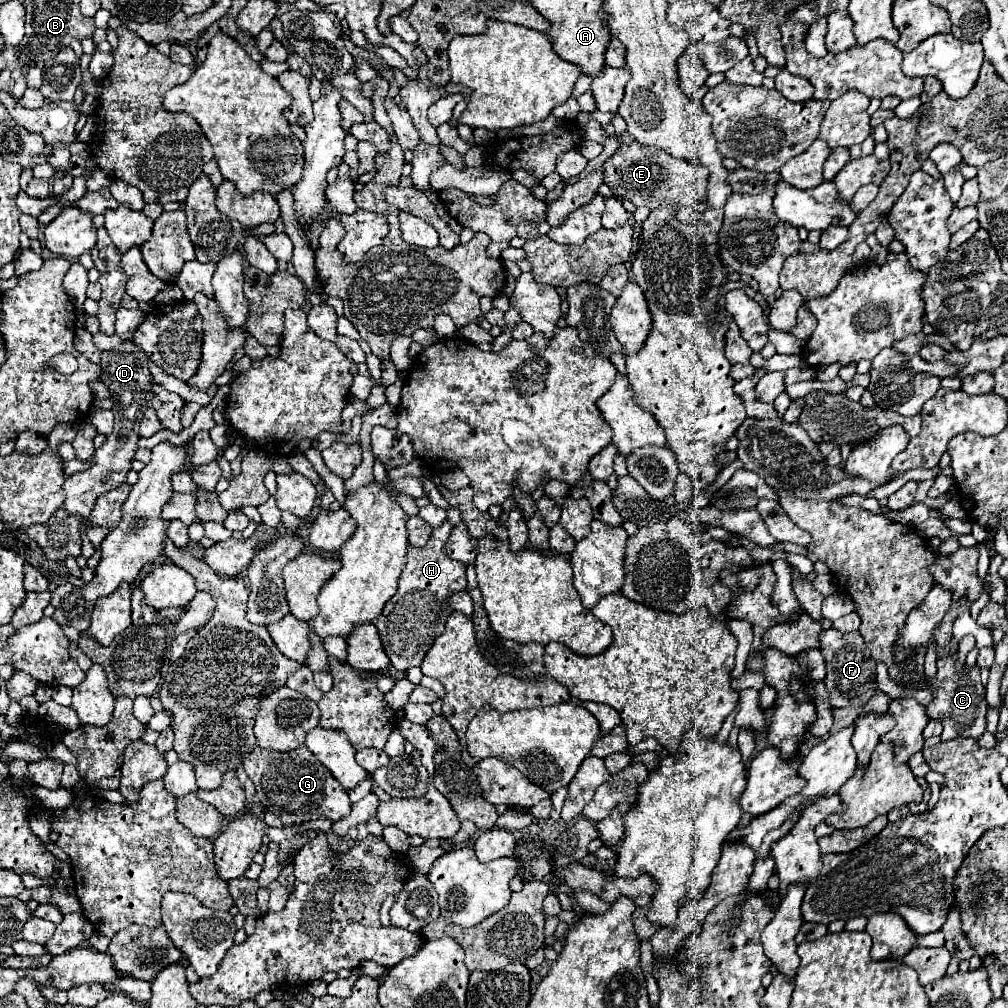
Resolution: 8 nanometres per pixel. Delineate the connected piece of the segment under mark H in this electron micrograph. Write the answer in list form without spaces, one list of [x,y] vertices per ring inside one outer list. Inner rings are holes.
[[[444,521],[442,527],[432,531],[428,543],[422,549],[408,547],[408,561],[398,579],[398,591],[386,603],[380,617],[374,621],[380,633],[382,647],[390,657],[390,663],[398,671],[406,671],[422,663],[434,639],[444,631],[446,619],[450,615],[448,599],[454,593],[466,589],[466,565],[450,559],[444,551],[450,531],[452,531],[452,525]]]

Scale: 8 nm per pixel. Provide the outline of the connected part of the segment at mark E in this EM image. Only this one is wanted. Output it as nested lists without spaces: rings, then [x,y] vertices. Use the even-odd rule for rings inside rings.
[[[638,141],[634,143],[622,143],[616,153],[606,159],[604,163],[604,183],[612,189],[614,197],[622,197],[632,201],[634,205],[644,205],[644,207],[662,207],[662,205],[694,205],[700,199],[688,199],[686,193],[686,185],[694,181],[694,169],[696,165],[686,163],[684,159],[674,159],[670,155],[666,155],[664,151],[656,149],[656,147],[646,147]]]

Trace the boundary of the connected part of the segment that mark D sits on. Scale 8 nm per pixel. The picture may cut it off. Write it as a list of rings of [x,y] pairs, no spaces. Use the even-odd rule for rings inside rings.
[[[124,341],[122,345],[110,349],[110,351],[102,351],[102,355],[100,355],[100,367],[102,367],[100,381],[112,393],[110,397],[114,401],[112,413],[116,417],[116,425],[114,425],[114,431],[108,435],[108,441],[100,449],[96,449],[96,453],[94,453],[96,463],[88,471],[66,477],[66,481],[62,485],[64,497],[66,497],[62,503],[62,509],[72,515],[80,515],[80,517],[88,519],[96,497],[126,481],[126,473],[130,471],[130,459],[134,459],[136,441],[140,439],[140,435],[138,435],[140,415],[144,413],[144,407],[150,405],[148,389],[154,383],[154,377],[150,375],[148,367],[144,363],[144,357],[146,357],[146,353],[132,341]]]

